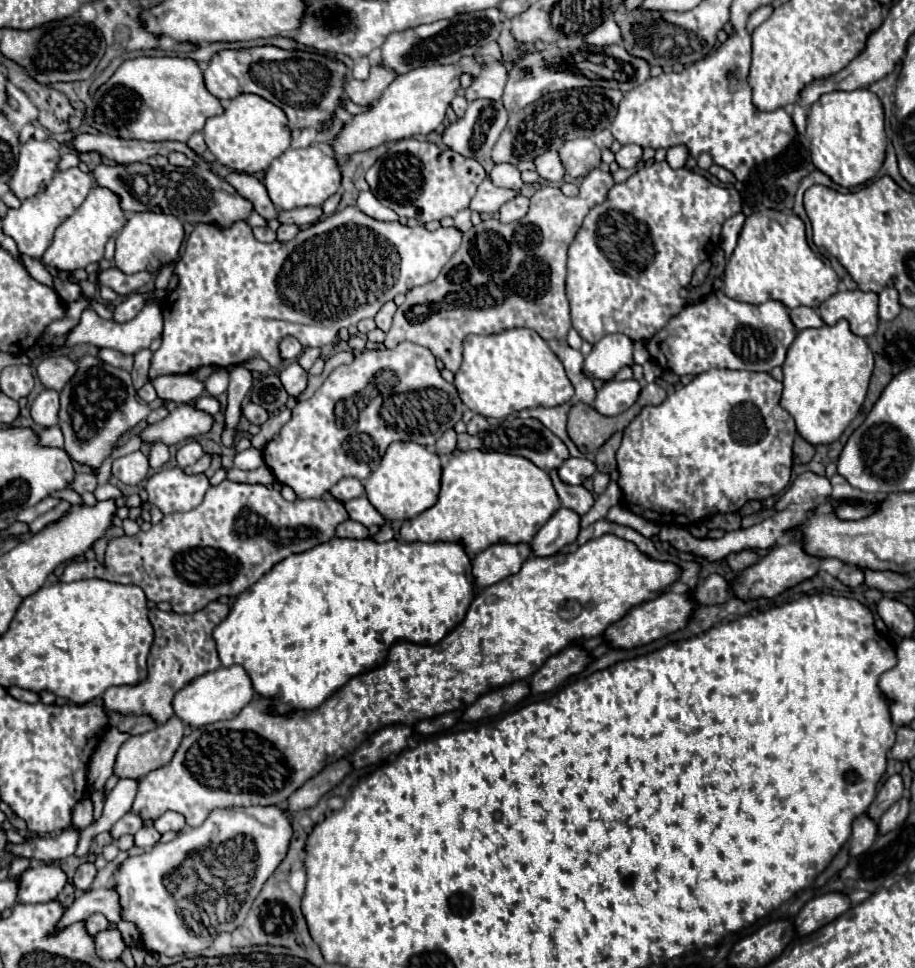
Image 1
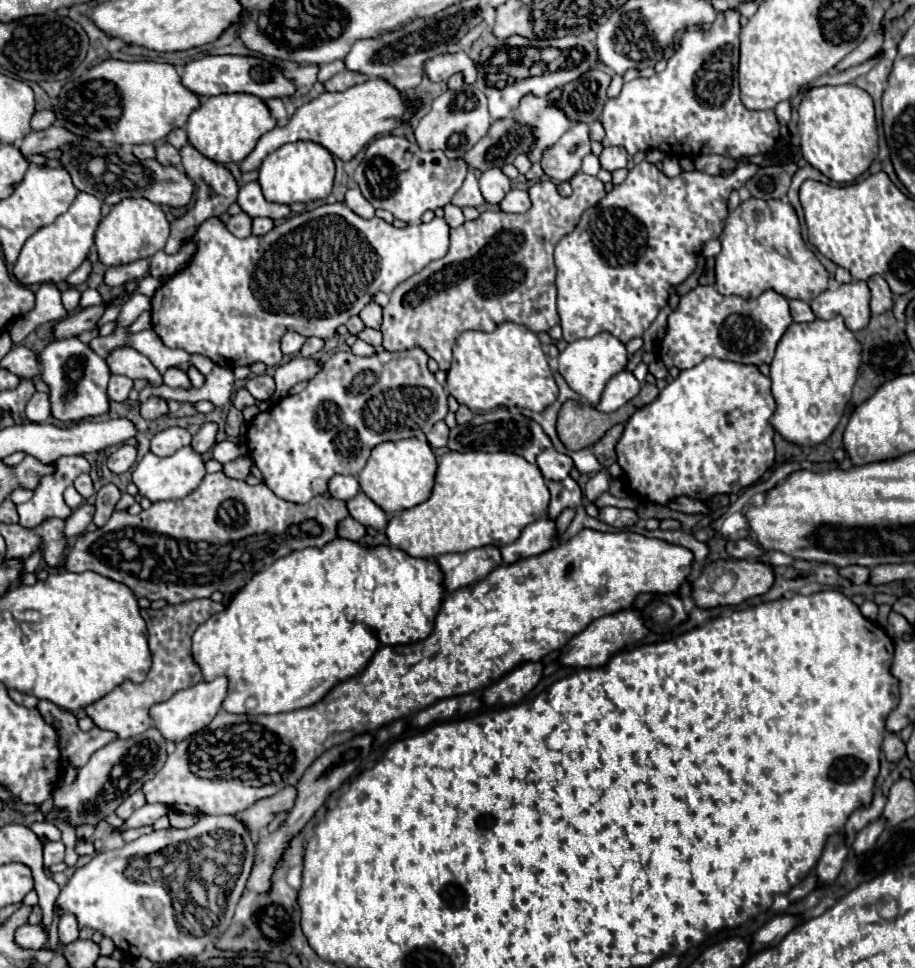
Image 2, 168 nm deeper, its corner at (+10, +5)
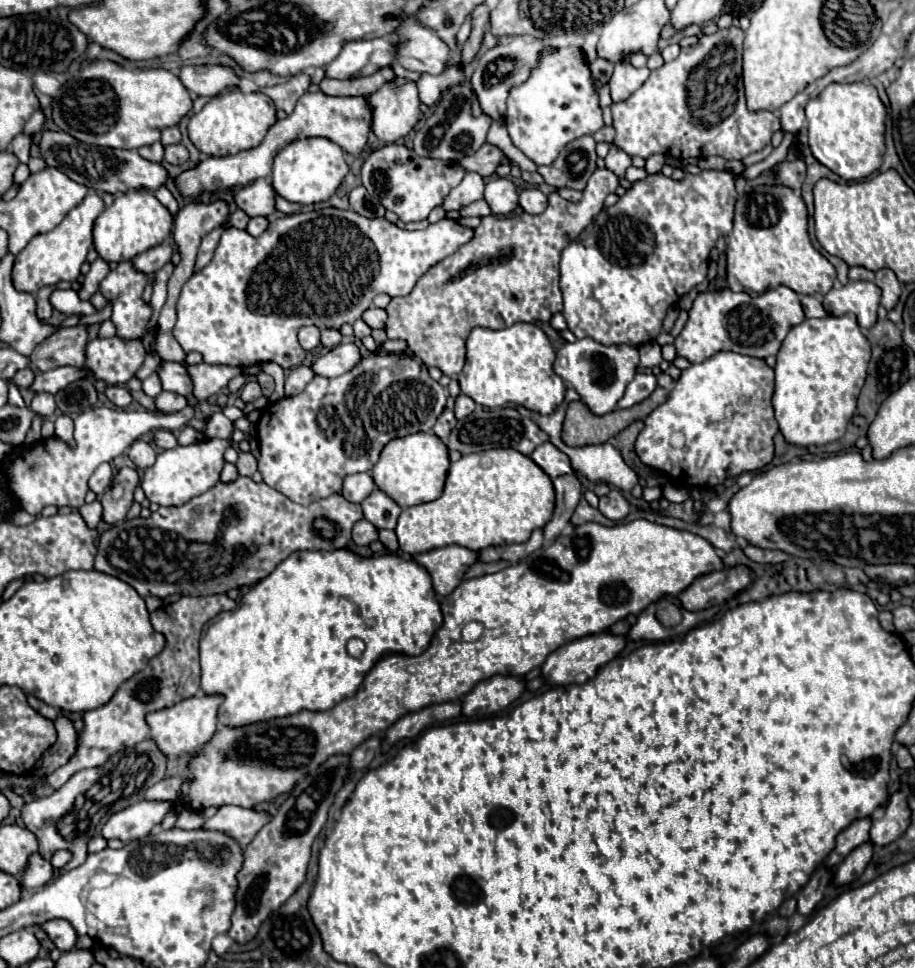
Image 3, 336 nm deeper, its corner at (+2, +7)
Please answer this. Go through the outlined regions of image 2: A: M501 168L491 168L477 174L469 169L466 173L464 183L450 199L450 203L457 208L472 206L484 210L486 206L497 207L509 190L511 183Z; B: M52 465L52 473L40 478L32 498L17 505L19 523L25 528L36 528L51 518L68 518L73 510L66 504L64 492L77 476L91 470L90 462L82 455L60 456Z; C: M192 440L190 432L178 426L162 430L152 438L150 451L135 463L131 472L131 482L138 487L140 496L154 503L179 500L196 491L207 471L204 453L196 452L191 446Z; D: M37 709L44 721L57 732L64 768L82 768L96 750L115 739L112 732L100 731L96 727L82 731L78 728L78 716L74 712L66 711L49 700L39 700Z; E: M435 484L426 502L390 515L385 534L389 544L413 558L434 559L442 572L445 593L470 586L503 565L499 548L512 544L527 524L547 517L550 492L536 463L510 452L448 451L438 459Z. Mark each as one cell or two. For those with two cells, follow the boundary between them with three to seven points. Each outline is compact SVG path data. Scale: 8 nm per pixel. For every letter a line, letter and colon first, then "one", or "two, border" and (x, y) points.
A: two, border (478, 174), (479, 192), (487, 205)
B: one
C: two, border (190, 445), (184, 445), (170, 455), (162, 456), (150, 451)
D: one
E: two, border (499, 547), (497, 545), (483, 545), (466, 551), (440, 553), (434, 558)

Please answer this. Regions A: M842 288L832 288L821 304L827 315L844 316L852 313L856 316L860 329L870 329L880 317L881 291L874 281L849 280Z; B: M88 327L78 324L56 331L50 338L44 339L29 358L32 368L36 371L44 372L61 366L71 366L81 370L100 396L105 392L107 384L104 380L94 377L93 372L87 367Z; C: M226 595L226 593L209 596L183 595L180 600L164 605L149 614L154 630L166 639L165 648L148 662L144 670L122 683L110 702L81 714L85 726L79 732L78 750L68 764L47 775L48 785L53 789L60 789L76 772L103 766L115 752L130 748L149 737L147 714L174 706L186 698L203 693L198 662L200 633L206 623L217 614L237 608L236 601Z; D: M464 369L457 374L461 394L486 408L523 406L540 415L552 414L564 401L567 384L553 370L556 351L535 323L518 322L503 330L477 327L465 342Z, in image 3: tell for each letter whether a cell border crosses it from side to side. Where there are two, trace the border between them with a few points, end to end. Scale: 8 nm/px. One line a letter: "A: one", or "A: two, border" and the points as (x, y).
A: one
B: one
C: one
D: one

